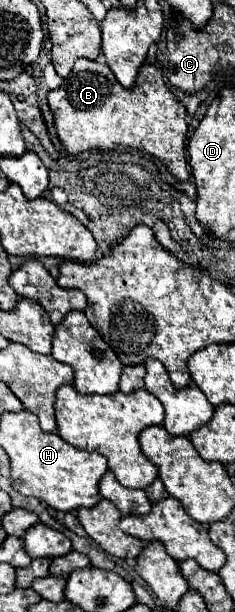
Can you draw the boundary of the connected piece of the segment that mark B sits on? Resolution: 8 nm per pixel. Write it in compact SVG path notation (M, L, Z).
M78 59L70 77L48 93L48 105L54 113L58 139L68 155L78 157L90 149L108 151L114 147L142 149L160 159L178 181L190 179L184 151L186 107L168 91L160 65L144 63L136 85L128 91L118 83L108 65Z

